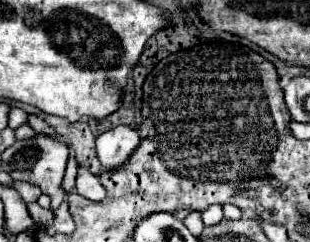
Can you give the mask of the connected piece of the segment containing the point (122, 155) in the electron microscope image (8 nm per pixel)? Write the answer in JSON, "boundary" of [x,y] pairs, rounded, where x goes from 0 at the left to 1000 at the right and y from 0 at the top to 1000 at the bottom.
{"boundary":[[[410,517],[345,533],[313,566],[313,640],[332,690],[384,690],[448,599],[448,550]]]}

